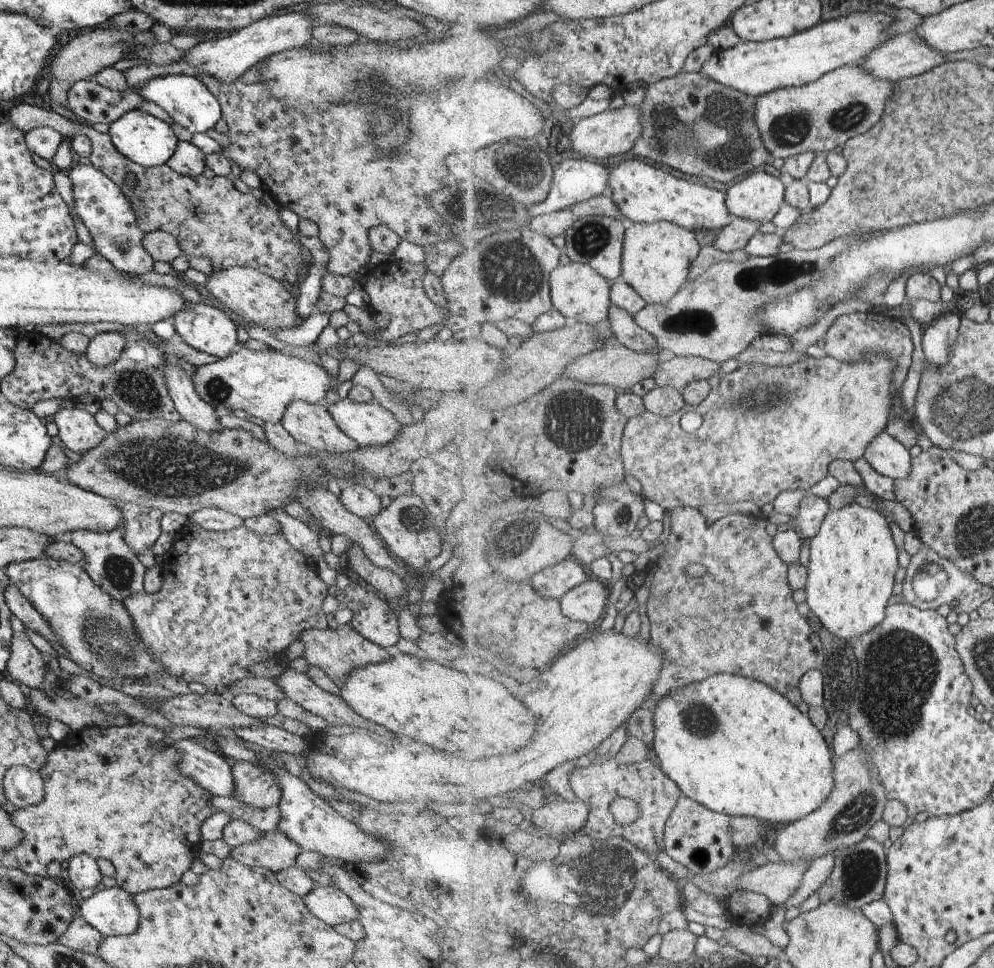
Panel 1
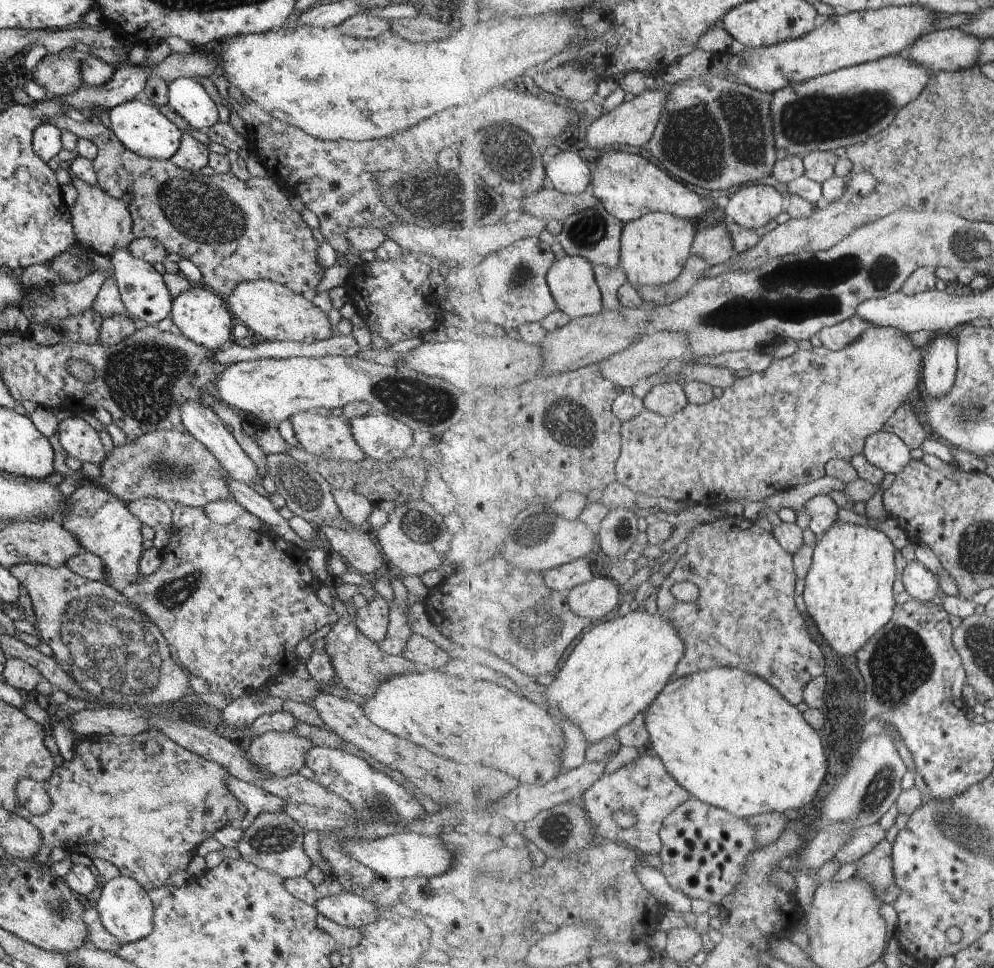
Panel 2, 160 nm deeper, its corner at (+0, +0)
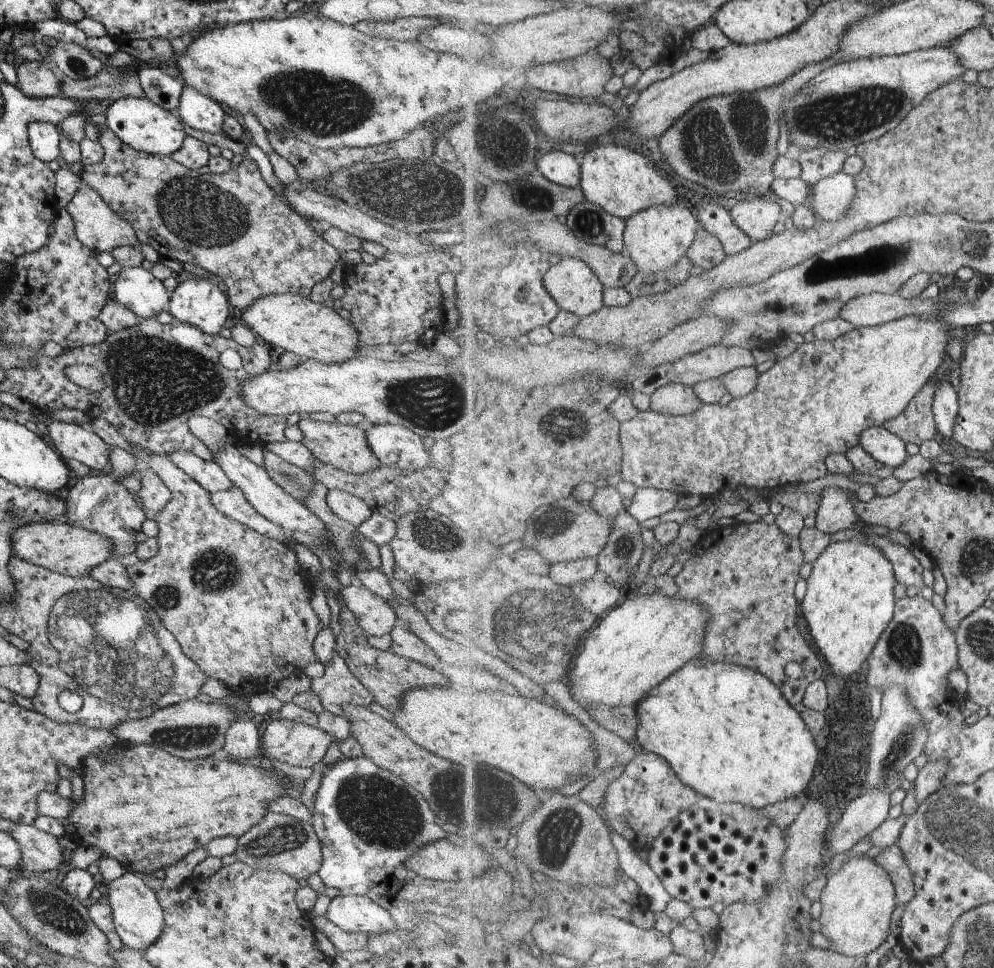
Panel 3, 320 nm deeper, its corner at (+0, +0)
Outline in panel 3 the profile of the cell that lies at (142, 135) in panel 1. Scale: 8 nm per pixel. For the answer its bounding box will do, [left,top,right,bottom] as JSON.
[105,97,185,157]

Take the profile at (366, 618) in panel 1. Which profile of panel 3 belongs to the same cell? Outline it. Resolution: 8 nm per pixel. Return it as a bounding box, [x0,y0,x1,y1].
[337,580,397,636]

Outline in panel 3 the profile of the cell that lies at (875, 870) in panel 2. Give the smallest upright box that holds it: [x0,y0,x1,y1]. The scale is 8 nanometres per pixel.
[875,844,916,906]

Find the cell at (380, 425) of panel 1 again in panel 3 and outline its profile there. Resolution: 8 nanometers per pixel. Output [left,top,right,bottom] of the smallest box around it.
[365,425,429,471]

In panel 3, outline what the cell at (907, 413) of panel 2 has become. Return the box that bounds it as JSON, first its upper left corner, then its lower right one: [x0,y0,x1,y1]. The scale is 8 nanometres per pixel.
[884,376,943,444]

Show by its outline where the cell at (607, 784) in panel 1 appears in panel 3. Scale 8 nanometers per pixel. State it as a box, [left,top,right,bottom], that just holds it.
[601,750,702,850]

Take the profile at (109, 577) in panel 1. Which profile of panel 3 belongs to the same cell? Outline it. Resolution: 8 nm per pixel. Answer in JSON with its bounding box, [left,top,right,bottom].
[62,448,145,556]

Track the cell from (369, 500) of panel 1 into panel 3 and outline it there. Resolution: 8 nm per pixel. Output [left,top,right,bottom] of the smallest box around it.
[324,489,372,527]

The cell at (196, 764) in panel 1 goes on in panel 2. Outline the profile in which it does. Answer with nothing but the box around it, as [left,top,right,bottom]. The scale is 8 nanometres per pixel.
[227,776,283,832]

